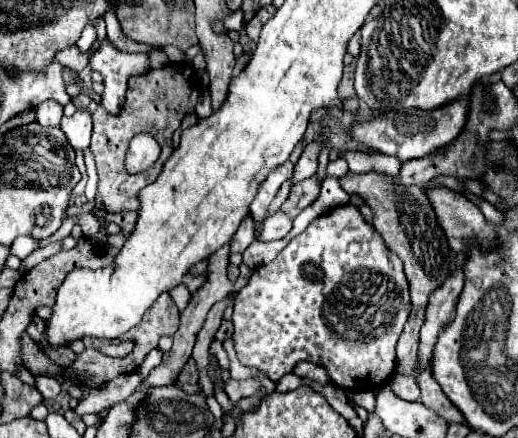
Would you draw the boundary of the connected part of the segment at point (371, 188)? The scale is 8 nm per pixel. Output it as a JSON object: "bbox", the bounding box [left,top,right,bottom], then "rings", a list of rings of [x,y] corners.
{"bbox":[339,173,451,373],"rings":[[[347,173],[339,177],[339,185],[347,195],[361,197],[373,211],[373,225],[381,233],[387,247],[401,257],[405,263],[405,275],[409,279],[411,289],[411,303],[413,309],[409,313],[409,321],[405,323],[405,329],[397,343],[397,367],[399,373],[413,373],[419,367],[419,329],[425,321],[425,307],[429,301],[429,295],[445,283],[449,275],[451,265],[451,249],[447,243],[447,237],[443,229],[437,223],[437,215],[431,207],[431,201],[427,199],[427,193],[421,185],[401,185],[395,183],[393,177],[383,173]]]}

